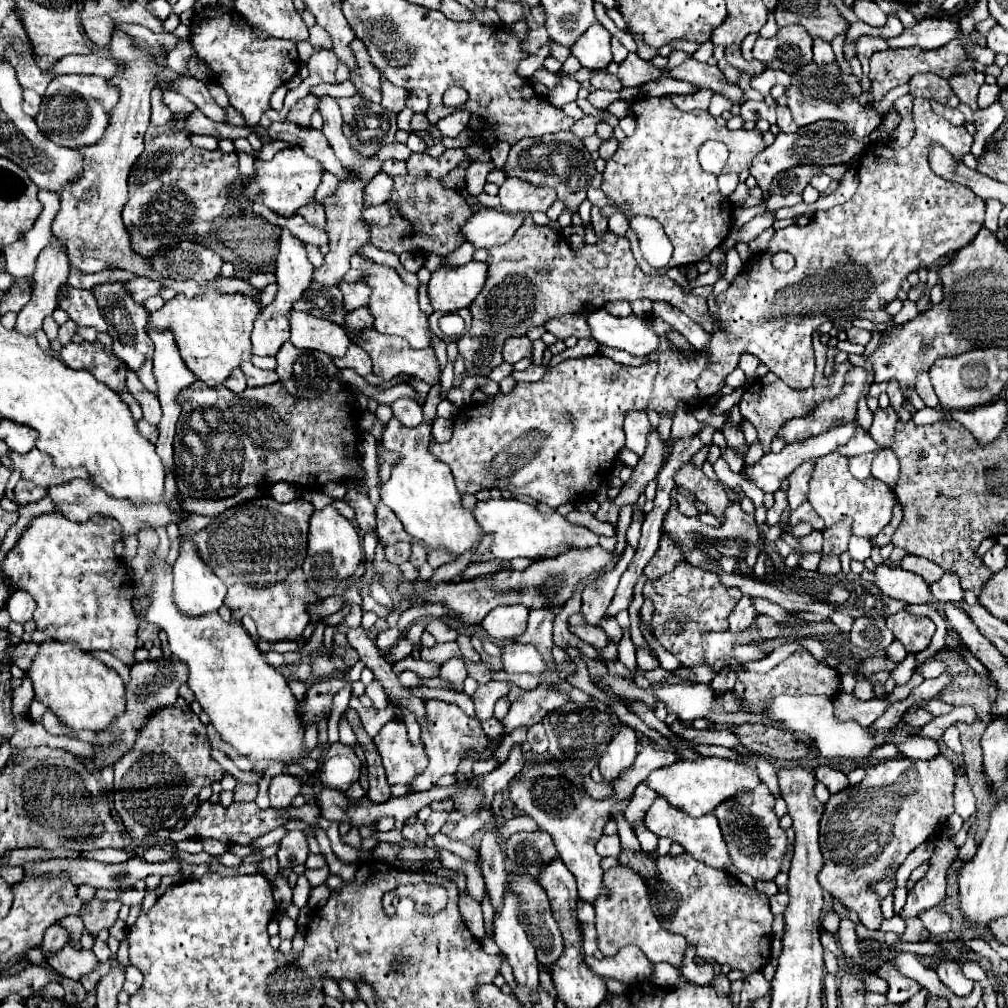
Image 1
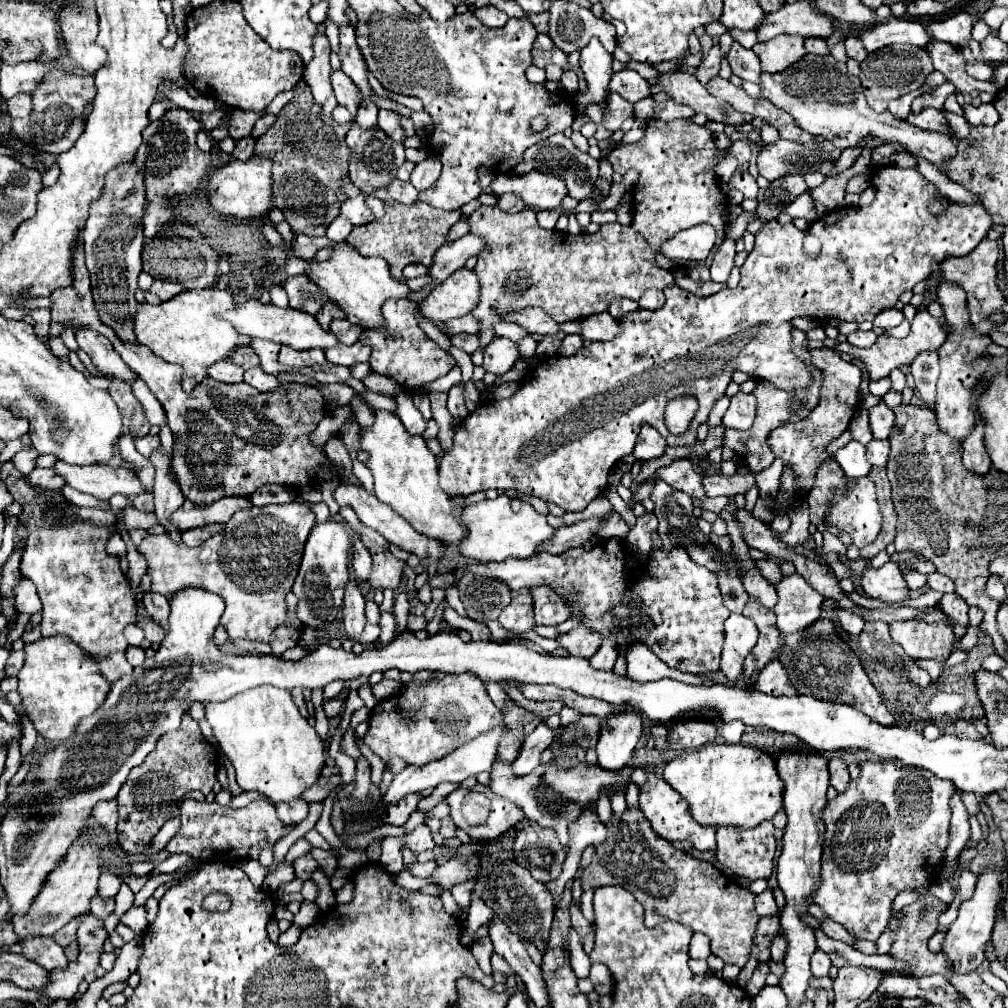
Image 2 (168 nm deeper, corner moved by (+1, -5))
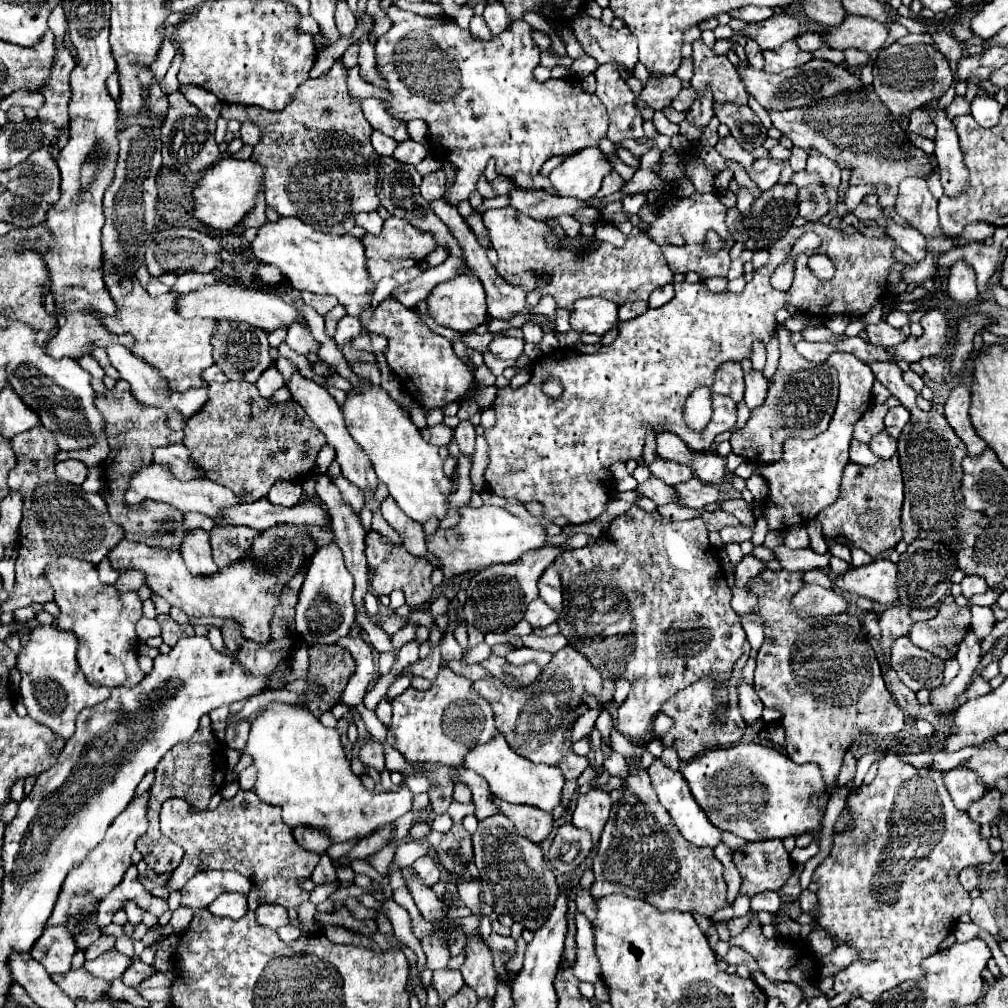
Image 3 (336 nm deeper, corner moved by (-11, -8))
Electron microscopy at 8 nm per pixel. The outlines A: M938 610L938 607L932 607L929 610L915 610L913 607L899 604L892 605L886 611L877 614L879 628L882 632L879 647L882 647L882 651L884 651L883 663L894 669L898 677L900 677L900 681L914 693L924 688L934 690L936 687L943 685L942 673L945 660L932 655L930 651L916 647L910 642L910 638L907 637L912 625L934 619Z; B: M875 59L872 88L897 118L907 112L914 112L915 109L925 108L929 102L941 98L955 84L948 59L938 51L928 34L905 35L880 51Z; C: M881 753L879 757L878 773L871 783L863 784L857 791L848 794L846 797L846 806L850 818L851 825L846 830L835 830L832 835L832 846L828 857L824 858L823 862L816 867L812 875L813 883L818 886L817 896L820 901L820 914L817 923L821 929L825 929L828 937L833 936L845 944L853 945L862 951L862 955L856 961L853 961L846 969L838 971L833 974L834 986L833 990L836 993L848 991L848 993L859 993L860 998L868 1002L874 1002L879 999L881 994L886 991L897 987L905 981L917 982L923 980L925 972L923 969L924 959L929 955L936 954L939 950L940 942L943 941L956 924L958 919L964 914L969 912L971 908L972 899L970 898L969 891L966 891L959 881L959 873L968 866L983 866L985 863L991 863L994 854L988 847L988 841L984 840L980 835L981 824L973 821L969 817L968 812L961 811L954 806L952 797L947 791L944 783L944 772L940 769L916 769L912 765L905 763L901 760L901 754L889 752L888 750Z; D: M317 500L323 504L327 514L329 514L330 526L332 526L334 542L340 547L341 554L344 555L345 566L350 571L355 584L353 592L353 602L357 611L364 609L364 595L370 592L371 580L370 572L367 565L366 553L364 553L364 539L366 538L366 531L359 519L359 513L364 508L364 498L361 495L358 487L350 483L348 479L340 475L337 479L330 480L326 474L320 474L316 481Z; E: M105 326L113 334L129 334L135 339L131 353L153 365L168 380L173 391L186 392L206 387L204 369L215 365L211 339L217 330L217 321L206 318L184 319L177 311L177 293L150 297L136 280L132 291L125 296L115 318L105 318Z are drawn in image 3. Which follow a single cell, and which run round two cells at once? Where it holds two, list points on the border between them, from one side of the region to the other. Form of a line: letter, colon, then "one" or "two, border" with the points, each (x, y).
A: two, border (906, 636), (898, 636), (888, 647), (887, 665)
B: two, border (898, 42), (930, 43), (935, 48)
C: one
D: two, border (333, 481), (339, 490), (340, 496), (358, 514)
E: one

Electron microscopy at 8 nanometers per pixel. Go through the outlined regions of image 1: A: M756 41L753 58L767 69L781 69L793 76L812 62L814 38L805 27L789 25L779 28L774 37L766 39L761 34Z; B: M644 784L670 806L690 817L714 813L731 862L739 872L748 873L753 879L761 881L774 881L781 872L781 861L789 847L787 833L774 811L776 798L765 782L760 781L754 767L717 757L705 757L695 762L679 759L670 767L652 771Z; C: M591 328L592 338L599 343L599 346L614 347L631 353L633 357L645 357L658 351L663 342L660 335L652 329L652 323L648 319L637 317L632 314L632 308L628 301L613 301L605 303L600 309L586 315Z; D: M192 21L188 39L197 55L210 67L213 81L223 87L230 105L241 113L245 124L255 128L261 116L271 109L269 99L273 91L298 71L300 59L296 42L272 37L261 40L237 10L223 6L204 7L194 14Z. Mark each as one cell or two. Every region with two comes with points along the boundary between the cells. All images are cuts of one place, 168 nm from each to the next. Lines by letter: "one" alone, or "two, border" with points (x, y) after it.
A: one
B: two, border (760, 781), (751, 789), (744, 790), (725, 799), (713, 812)
C: two, border (601, 308), (615, 316), (632, 314)
D: one

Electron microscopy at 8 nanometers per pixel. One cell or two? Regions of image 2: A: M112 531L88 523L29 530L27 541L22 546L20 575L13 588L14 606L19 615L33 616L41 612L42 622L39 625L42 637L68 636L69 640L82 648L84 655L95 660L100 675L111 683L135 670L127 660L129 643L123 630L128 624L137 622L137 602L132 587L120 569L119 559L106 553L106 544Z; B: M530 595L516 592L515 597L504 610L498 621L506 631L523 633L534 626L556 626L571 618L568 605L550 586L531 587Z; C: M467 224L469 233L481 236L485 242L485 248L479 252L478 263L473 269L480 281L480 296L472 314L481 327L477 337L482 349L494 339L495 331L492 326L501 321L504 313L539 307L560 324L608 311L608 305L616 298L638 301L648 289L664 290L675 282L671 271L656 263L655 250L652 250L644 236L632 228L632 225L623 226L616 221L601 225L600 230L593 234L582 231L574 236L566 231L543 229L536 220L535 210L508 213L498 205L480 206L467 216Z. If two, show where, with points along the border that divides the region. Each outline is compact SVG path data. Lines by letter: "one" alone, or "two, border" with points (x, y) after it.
A: two, border (20, 574), (26, 576), (35, 586), (42, 606), (41, 611)
B: two, border (530, 594), (534, 622), (536, 624)
C: one

